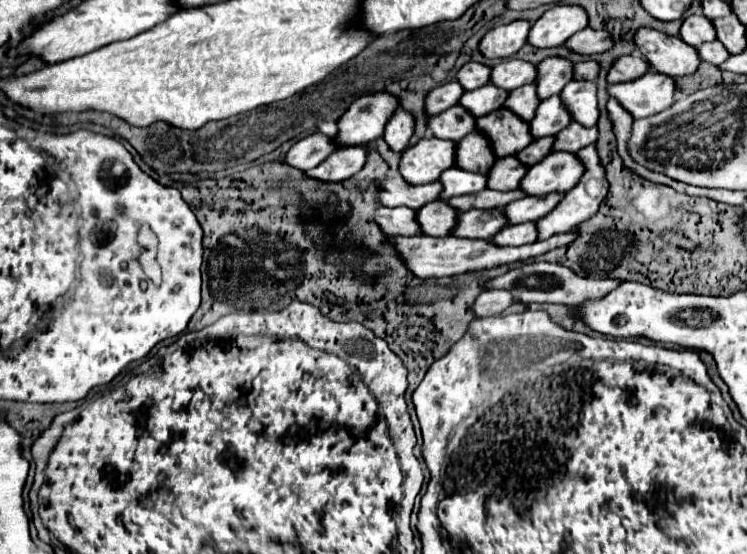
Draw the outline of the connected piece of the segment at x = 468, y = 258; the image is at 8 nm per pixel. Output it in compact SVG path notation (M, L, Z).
M578 228L558 234L558 236L550 236L550 240L538 240L534 244L524 244L518 248L504 248L504 246L496 246L490 240L458 240L456 236L446 236L446 238L432 238L432 236L398 236L392 238L392 244L400 250L400 254L404 256L408 270L414 272L414 276L418 278L440 278L440 276L458 276L464 272L472 272L472 270L486 270L486 268L496 268L502 264L512 264L512 262L520 262L520 260L528 260L540 254L546 254L554 248L564 248L570 246L574 240L578 238Z

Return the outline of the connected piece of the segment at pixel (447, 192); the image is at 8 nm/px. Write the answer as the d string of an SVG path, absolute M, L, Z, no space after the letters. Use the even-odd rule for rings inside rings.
M448 168L442 176L440 182L444 184L444 192L440 196L440 200L448 200L450 196L458 196L458 194L474 194L474 192L482 192L488 186L488 174L480 174L480 172L464 172L464 168Z

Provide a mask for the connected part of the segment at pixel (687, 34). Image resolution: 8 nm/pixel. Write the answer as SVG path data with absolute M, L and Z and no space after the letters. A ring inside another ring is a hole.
M688 16L680 28L680 38L694 48L702 46L704 42L714 42L714 24L706 16Z

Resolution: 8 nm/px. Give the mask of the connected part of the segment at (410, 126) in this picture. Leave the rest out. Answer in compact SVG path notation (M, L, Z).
M398 110L386 124L384 140L390 144L392 150L402 152L408 148L412 134L414 134L414 116L410 116L410 112Z

